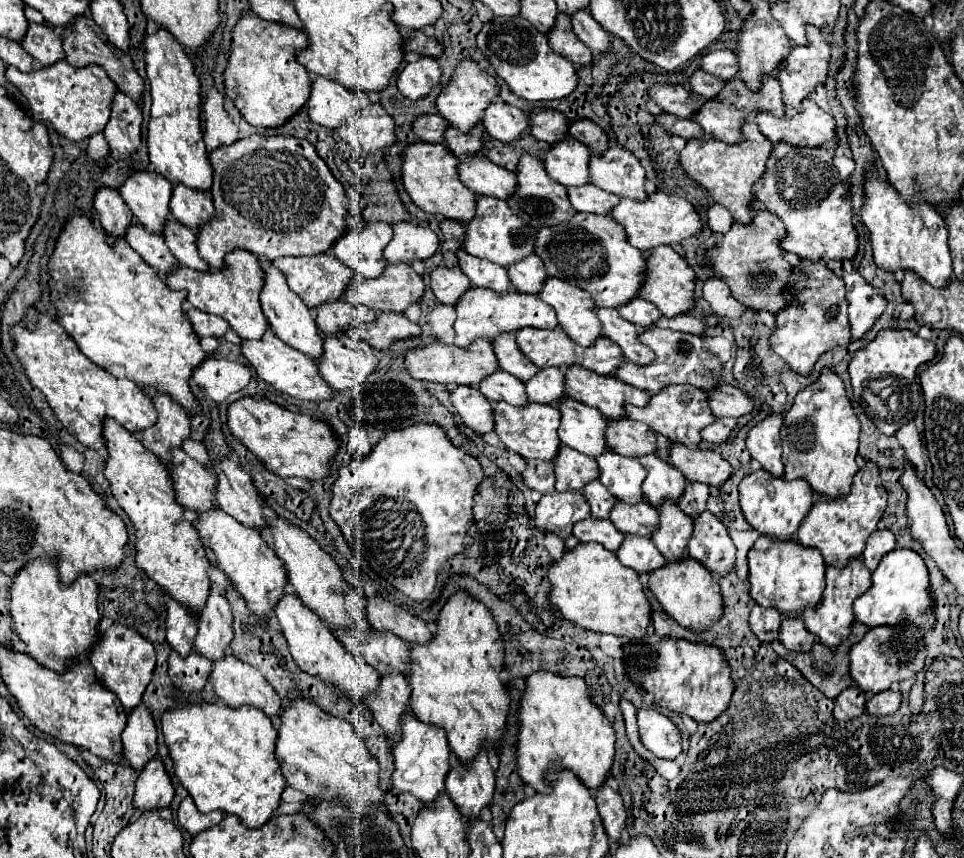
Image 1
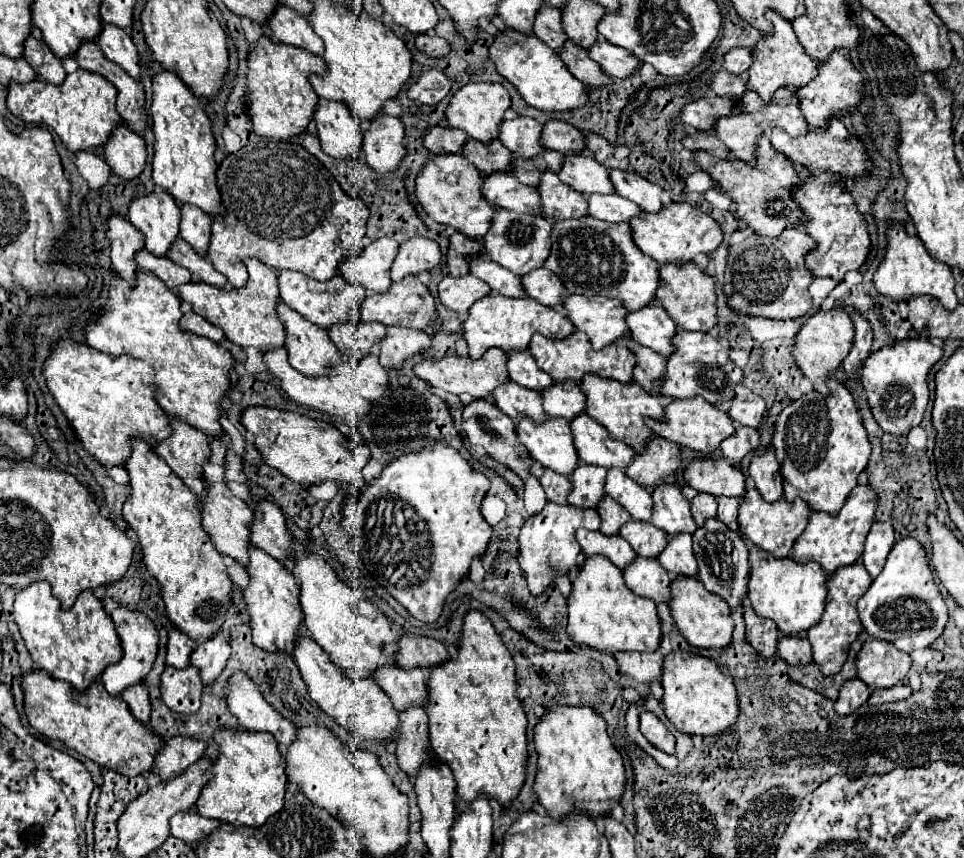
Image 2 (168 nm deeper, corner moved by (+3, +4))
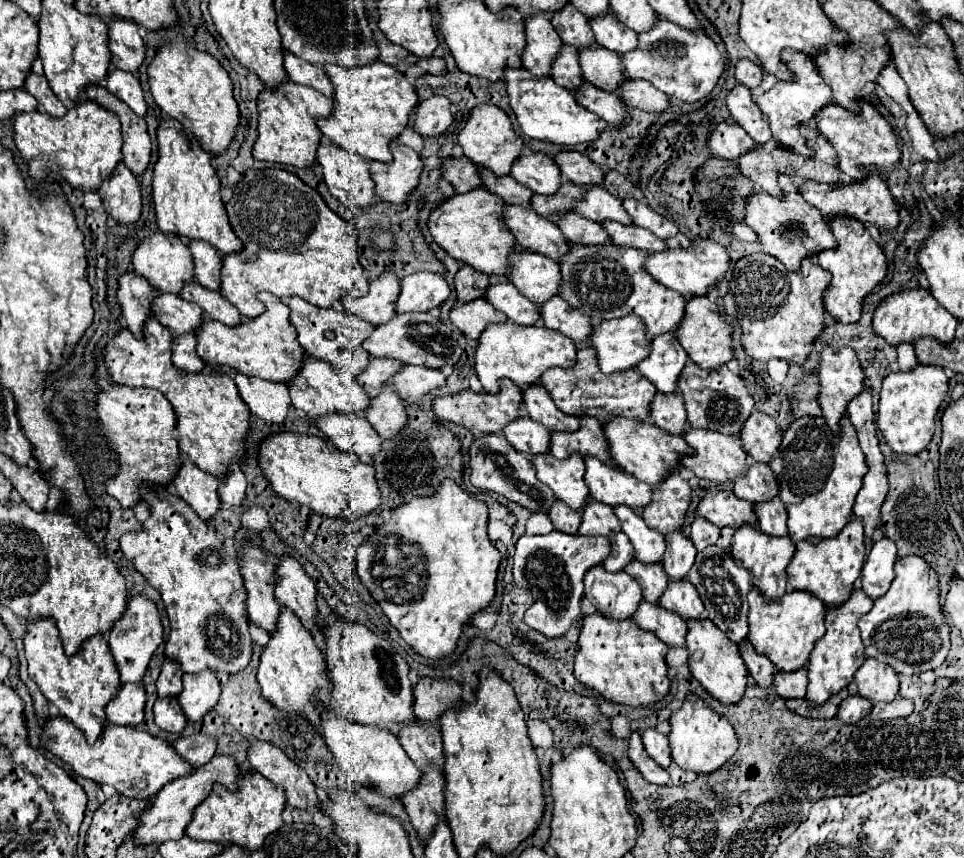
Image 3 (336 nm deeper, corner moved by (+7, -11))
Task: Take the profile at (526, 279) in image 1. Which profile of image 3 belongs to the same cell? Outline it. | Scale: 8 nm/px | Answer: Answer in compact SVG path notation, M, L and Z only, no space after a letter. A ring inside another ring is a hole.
M553 296L541 306L541 318L547 328L569 336L573 342L589 342L589 332L593 332L591 318L569 306L561 296Z

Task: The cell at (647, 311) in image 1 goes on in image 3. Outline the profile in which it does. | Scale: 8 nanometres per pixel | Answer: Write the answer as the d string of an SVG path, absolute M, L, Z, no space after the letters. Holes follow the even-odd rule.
M661 334L653 338L651 354L637 366L637 370L649 378L659 392L677 394L677 380L687 362L689 356L683 352L679 340L673 334Z

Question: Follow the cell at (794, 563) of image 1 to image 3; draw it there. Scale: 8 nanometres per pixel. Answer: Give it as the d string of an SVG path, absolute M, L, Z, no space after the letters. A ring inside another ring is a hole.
M753 588L749 602L749 642L759 654L765 654L781 672L795 672L807 666L815 642L825 634L825 606L805 592L789 592L779 600L767 600Z

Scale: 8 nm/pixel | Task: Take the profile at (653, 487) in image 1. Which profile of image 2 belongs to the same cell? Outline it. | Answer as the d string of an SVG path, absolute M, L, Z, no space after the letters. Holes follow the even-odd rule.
M663 481L653 489L653 517L651 523L665 533L673 535L679 531L693 533L697 529L691 511L689 511L689 501L681 493L677 483Z

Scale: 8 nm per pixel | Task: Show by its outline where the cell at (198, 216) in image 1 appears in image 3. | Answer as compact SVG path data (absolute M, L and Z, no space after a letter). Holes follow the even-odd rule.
M191 240L189 250L195 260L195 280L203 288L219 290L221 288L221 264L223 264L221 254L213 246L201 240Z

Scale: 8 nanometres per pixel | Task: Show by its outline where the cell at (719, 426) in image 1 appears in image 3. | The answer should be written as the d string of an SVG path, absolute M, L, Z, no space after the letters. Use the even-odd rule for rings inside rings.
M753 464L747 472L747 476L735 480L733 492L741 500L749 500L751 504L759 504L765 500L771 500L779 496L779 484L777 478L773 476L773 470L769 464Z

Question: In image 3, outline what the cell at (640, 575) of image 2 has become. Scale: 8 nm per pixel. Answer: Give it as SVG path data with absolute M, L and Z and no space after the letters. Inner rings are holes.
M641 602L635 612L635 622L639 628L653 632L661 642L665 642L671 648L687 648L685 636L687 636L687 624L677 614L649 602Z

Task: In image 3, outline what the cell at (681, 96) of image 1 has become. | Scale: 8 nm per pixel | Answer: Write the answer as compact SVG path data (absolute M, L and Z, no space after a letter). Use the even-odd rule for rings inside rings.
M727 122L719 124L709 136L709 148L715 156L725 160L737 160L755 146L755 140L751 140L751 136L741 126L729 126Z

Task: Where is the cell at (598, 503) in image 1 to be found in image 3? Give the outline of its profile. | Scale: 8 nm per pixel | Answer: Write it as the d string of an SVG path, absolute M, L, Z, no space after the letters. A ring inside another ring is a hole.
M623 532L611 536L611 546L613 546L613 550L611 550L609 558L605 560L603 568L607 572L621 572L621 570L625 570L625 564L629 564L629 560L633 560L633 546L629 544L629 538Z

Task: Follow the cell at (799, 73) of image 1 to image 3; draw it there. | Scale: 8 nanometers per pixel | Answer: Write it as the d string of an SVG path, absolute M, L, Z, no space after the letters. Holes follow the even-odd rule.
M863 102L861 108L863 108L861 114L853 114L837 104L829 104L815 118L817 130L839 152L839 166L841 166L839 172L847 174L851 180L863 180L867 174L875 170L893 168L901 160L901 148L889 122L871 104Z

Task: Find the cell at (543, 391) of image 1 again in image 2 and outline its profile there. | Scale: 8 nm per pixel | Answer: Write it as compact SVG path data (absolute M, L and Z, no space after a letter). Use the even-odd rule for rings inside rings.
M553 381L545 393L541 393L543 409L549 417L573 419L585 409L585 395L575 381Z

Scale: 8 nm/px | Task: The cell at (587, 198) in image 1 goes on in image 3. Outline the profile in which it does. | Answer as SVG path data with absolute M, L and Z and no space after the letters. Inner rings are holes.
M607 220L603 222L603 228L609 232L613 244L617 246L629 246L629 248L639 248L645 252L663 252L667 248L667 242L651 234L649 230L641 226L623 226L619 222Z

